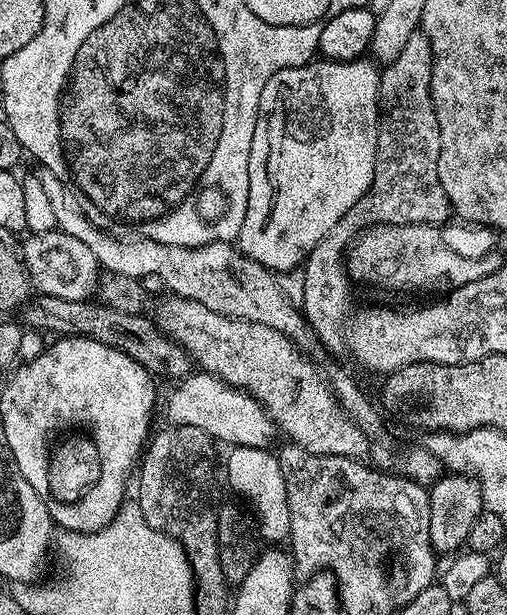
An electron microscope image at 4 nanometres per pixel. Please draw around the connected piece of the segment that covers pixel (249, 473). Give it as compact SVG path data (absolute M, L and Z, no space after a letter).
M234 445L228 452L223 457L223 477L229 480L230 487L251 510L260 540L269 541L265 543L284 542L291 531L291 511L287 507L287 483L283 483L283 471L279 467L277 453L242 445Z

